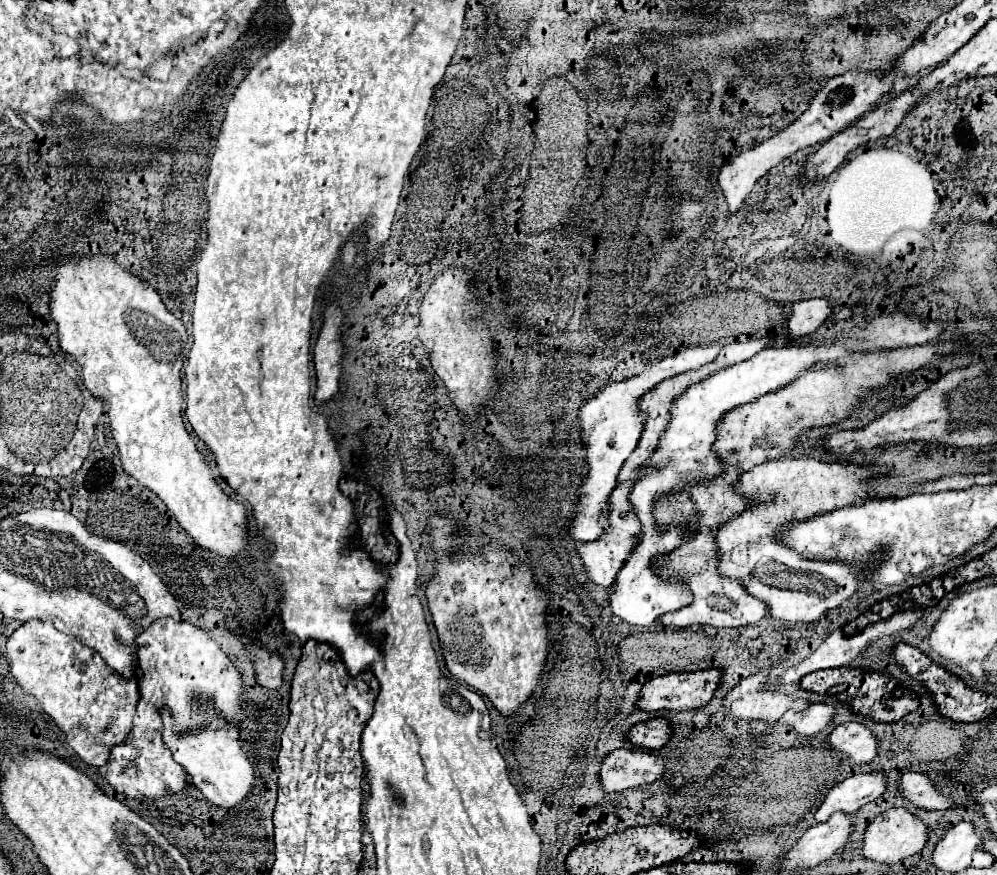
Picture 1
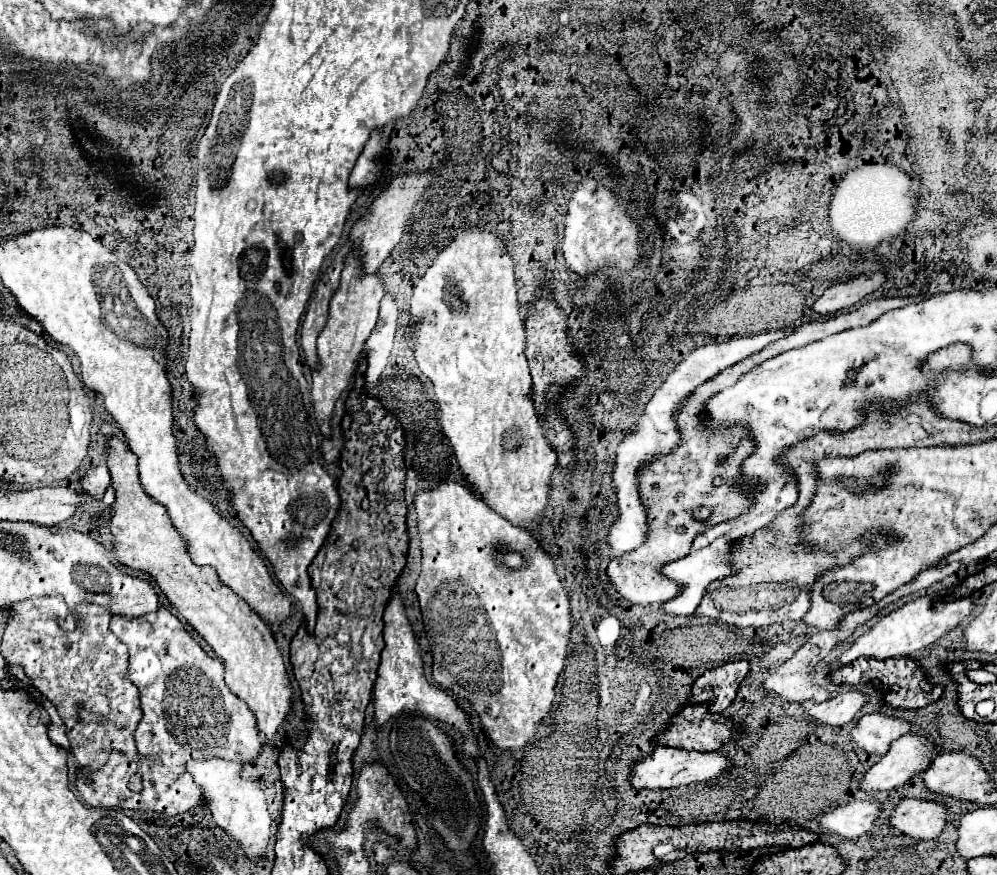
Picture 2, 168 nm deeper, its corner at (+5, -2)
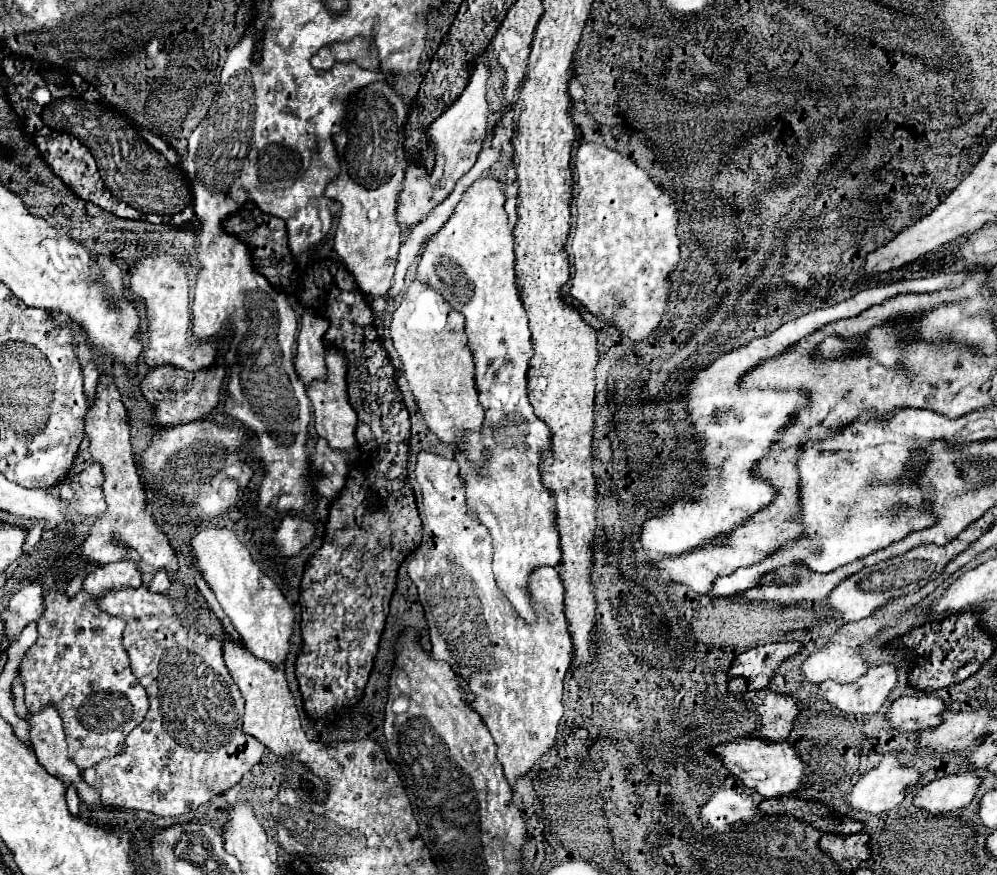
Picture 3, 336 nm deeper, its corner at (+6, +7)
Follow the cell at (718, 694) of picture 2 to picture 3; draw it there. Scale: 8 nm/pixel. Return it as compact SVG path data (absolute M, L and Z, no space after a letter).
M791 641L791 643L771 643L761 645L755 649L749 649L741 653L731 669L729 677L745 677L751 685L751 689L765 689L769 685L769 679L773 679L773 671L793 655L799 655L803 651L803 643Z

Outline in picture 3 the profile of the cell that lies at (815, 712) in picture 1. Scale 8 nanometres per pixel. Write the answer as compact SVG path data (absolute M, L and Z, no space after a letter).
M879 665L869 669L861 679L855 683L837 683L837 681L823 681L819 687L825 701L833 707L841 709L843 713L865 715L877 713L891 691L897 685L897 667L895 665Z

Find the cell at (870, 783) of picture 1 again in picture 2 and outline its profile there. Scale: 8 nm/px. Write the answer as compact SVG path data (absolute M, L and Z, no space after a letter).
M906 734L894 740L890 750L862 776L860 790L866 794L888 792L902 786L914 774L924 772L936 756L936 746L924 736Z

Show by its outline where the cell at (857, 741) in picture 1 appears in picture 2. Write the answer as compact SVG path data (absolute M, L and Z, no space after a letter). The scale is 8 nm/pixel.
M864 714L854 726L850 738L860 750L868 754L884 756L890 744L898 736L904 736L908 730L910 730L910 722L888 718L884 714Z

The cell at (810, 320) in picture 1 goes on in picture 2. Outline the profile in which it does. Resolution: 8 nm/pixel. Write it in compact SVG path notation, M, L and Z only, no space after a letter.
M870 274L870 276L858 276L854 280L834 284L812 304L812 312L820 316L832 316L838 310L850 308L864 296L872 294L882 282L884 282L882 274Z

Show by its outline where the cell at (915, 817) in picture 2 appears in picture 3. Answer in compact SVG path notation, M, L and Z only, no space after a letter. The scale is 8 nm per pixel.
M975 771L947 775L923 785L913 797L913 803L929 813L957 811L973 801L981 781Z

